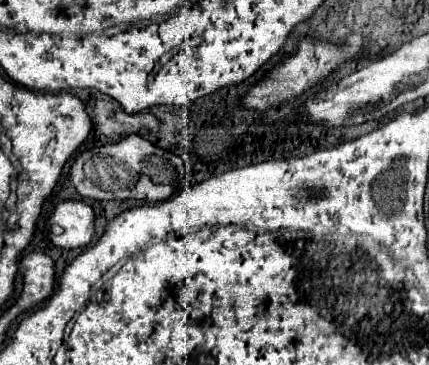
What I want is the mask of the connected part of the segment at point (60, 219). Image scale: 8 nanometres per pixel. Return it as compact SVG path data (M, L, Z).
M60 201L46 225L56 247L78 249L94 237L94 211L82 201Z

